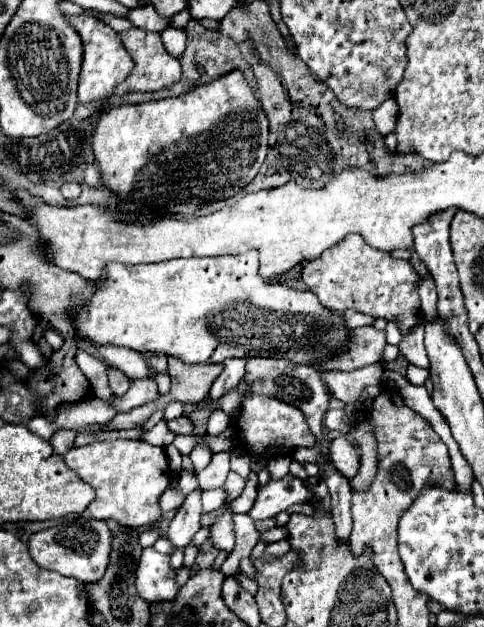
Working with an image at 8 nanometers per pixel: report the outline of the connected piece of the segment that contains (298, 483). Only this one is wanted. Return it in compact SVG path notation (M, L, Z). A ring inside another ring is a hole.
M286 475L282 479L270 481L266 487L258 489L258 499L248 513L252 519L266 519L276 517L280 511L286 511L294 503L310 503L314 493L310 491L308 483L294 475Z

